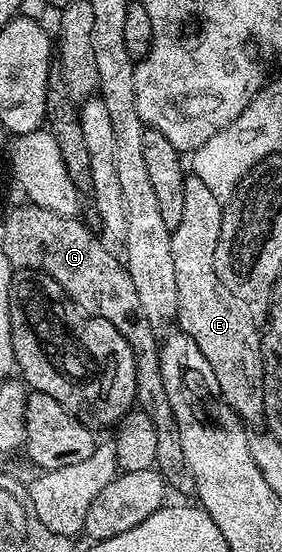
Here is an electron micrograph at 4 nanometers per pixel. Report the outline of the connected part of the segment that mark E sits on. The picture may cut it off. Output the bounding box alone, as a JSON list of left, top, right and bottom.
[172,176,264,423]

